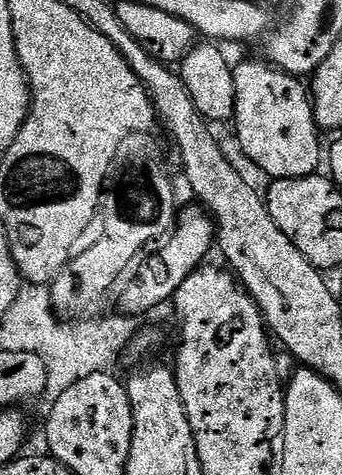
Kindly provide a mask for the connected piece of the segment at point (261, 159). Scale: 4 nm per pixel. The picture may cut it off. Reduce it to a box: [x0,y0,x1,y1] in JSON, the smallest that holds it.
[233,60,320,180]

